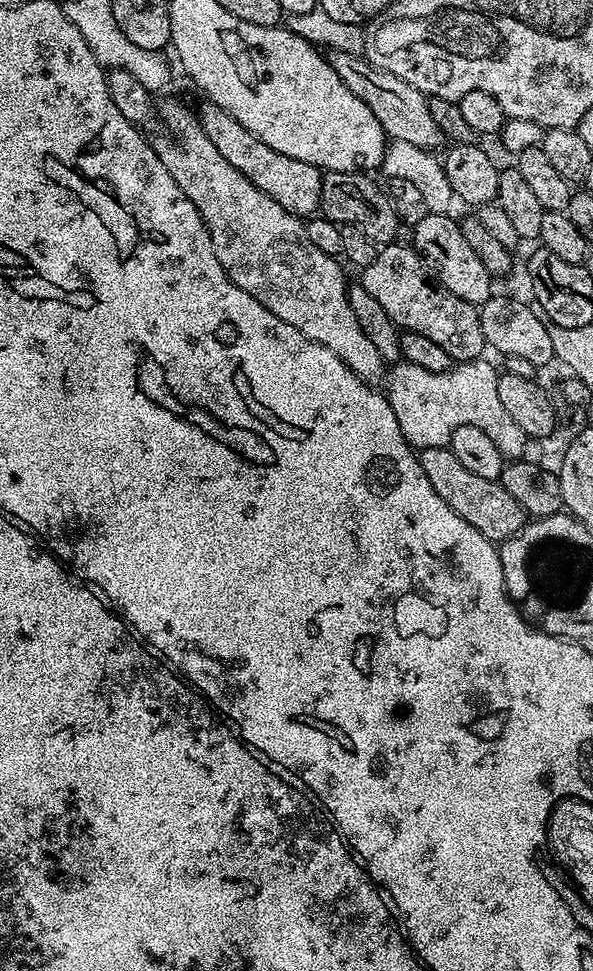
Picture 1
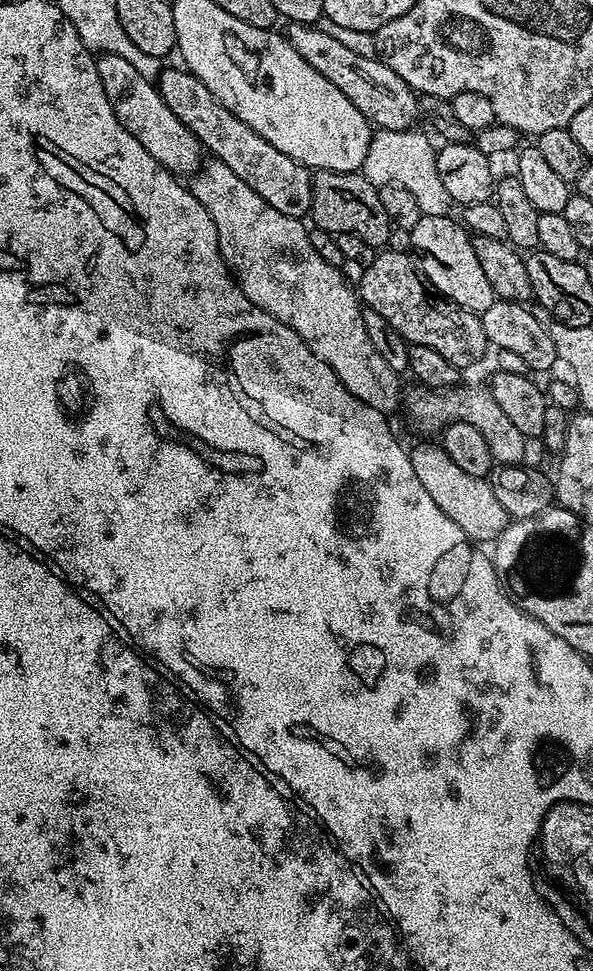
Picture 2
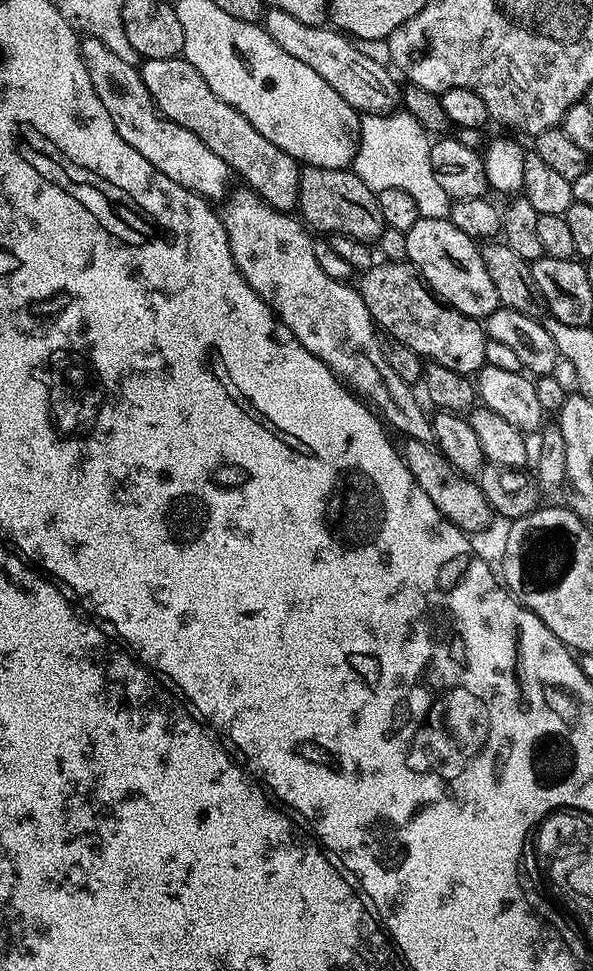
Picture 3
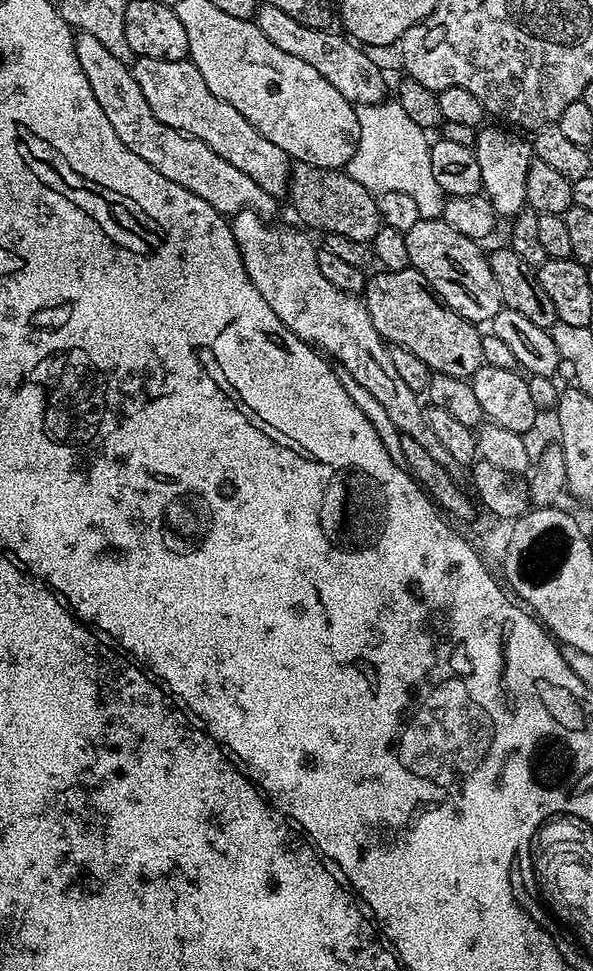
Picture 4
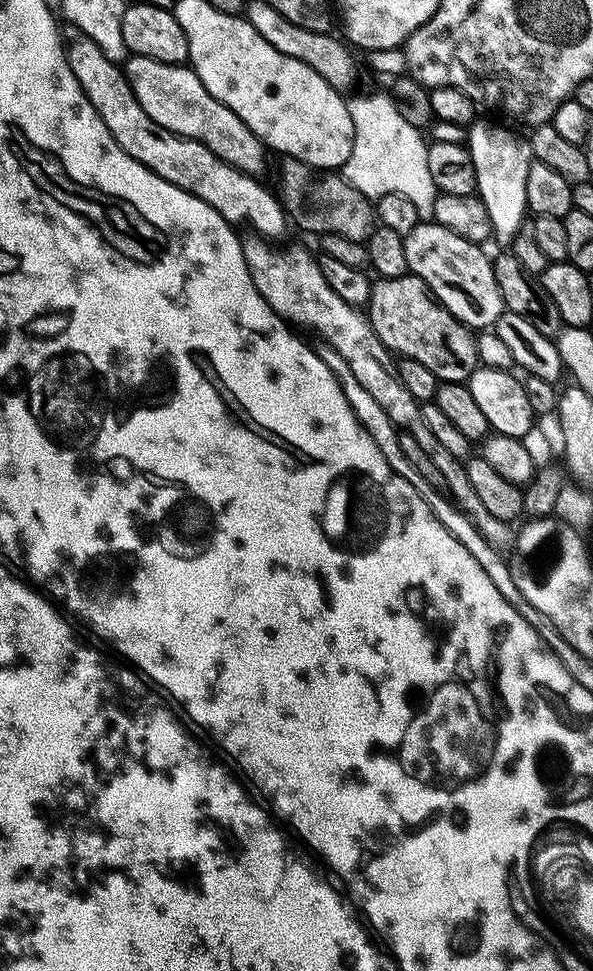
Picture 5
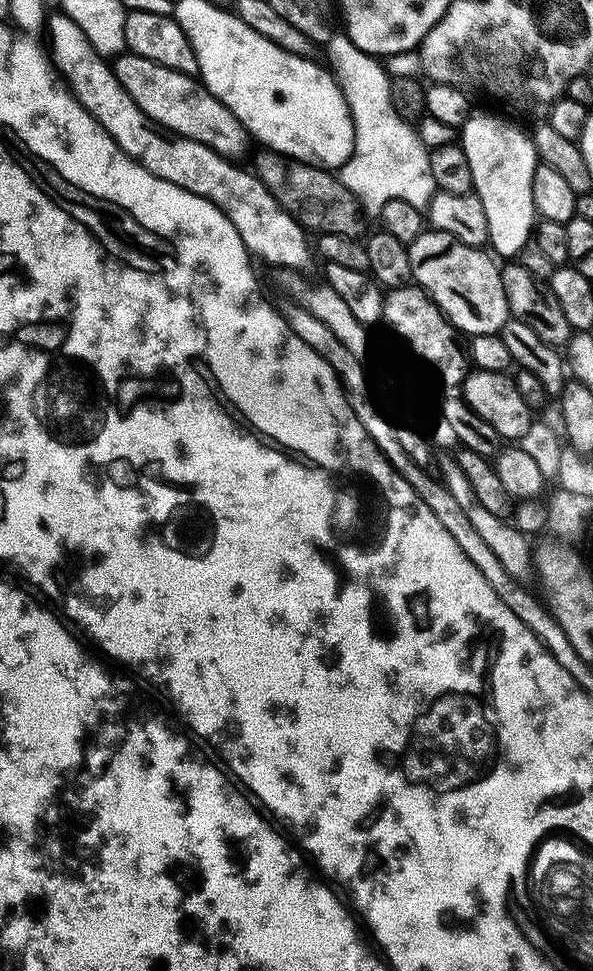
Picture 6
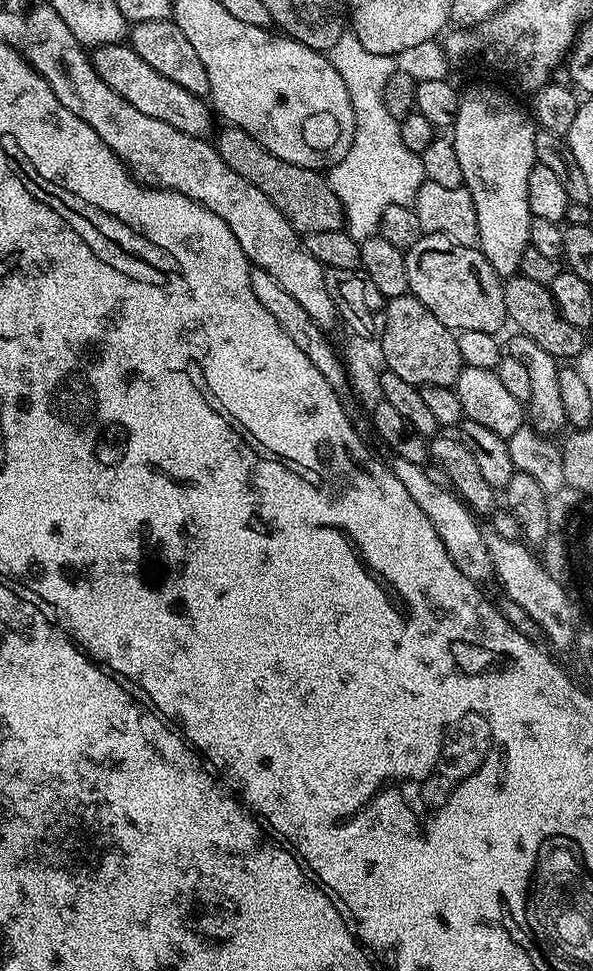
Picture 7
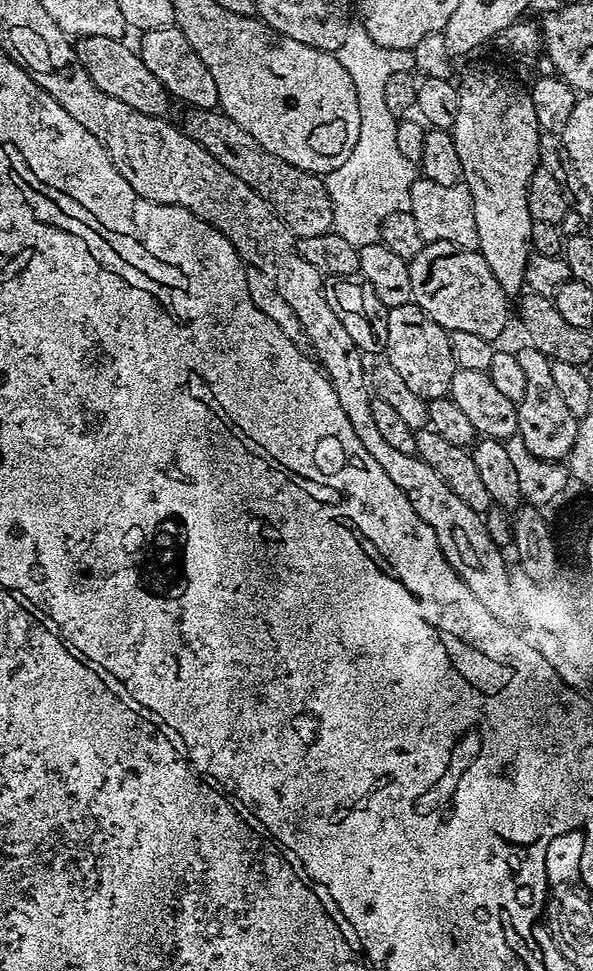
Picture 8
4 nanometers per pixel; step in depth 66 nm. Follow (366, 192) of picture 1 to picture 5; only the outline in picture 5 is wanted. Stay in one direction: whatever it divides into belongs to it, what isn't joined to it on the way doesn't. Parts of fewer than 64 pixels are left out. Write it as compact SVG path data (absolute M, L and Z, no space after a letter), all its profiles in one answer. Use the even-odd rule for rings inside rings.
M284 156L280 164L280 207L287 219L292 220L304 232L316 232L320 236L341 236L361 242L367 241L377 227L373 201L362 195L343 175L332 170L311 168L306 162L293 156Z

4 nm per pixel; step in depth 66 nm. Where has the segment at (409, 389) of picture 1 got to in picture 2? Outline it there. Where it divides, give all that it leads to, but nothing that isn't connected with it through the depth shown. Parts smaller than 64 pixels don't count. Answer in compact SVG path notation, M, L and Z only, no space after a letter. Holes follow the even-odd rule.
M457 386L454 388L416 388L407 389L406 392L406 412L412 415L412 420L424 432L436 432L448 427L454 422L470 422L477 430L482 430L482 438L486 438L486 446L490 446L490 454L497 465L507 466L509 464L521 463L523 458L524 435L510 418L506 418L506 413L502 411L502 406L494 402L491 391L484 388L464 388Z

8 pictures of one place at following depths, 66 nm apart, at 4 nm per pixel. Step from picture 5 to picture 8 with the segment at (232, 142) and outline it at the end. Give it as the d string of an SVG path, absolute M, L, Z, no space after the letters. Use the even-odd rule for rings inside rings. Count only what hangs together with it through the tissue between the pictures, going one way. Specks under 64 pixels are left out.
M101 36L87 37L83 44L82 63L88 69L92 81L103 92L118 98L118 102L126 102L126 106L147 116L164 118L169 115L167 113L168 103L170 103L168 92L162 86L162 82L158 82L158 78L154 78L154 74L146 70L146 62L142 62L140 53L135 47L127 48L120 40L111 40Z

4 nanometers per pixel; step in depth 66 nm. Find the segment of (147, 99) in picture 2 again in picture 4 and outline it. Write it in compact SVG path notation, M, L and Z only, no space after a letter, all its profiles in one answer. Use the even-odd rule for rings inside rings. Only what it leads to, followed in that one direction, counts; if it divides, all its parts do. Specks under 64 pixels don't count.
M76 32L74 43L76 57L86 74L86 82L90 82L90 86L94 90L94 98L98 98L98 106L102 106L110 126L114 126L114 134L118 134L118 138L122 138L124 145L130 150L134 150L134 154L138 154L138 158L142 158L142 162L150 162L150 166L154 166L154 170L158 170L158 174L162 174L162 178L190 190L190 194L202 197L215 212L235 214L251 210L265 218L275 217L272 215L276 212L277 197L266 194L252 178L235 169L224 158L219 158L218 154L214 154L204 142L198 142L195 136L187 136L185 132L174 130L170 126L158 122L158 118L154 118L146 98L142 98L142 90L138 90L138 82L134 78L131 67L125 61L114 58L114 54L110 54L110 50L106 50L106 46L102 46L102 42L98 42L98 38L93 38L91 34Z

